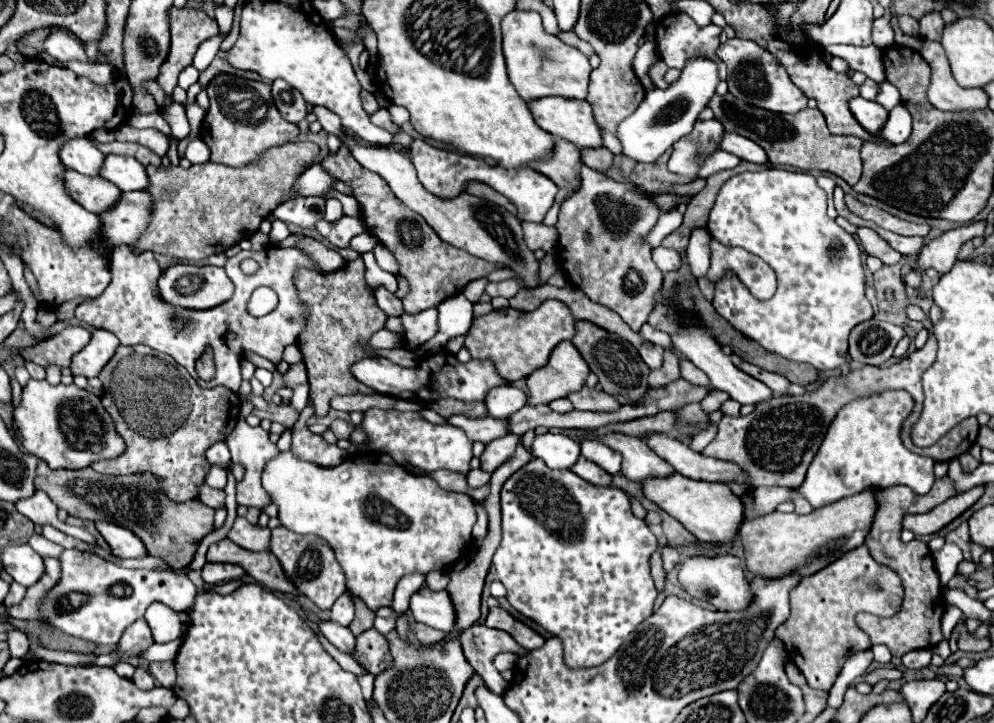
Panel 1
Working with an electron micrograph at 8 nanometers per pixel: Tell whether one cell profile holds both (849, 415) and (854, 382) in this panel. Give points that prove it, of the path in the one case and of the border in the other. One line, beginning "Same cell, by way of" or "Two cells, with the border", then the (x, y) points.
Two cells, with the border (821, 443), (829, 430), (829, 425), (831, 425), (837, 413), (845, 405), (852, 403), (855, 399), (870, 397), (880, 393), (882, 390), (893, 390)

